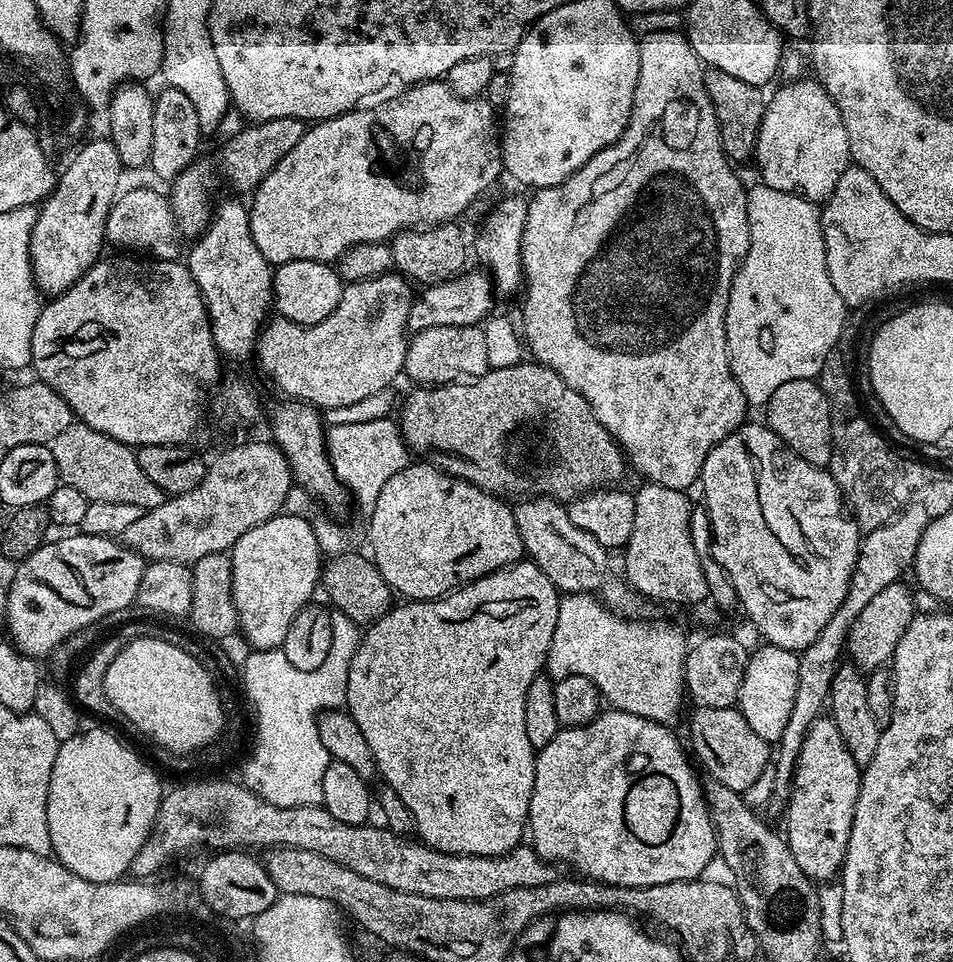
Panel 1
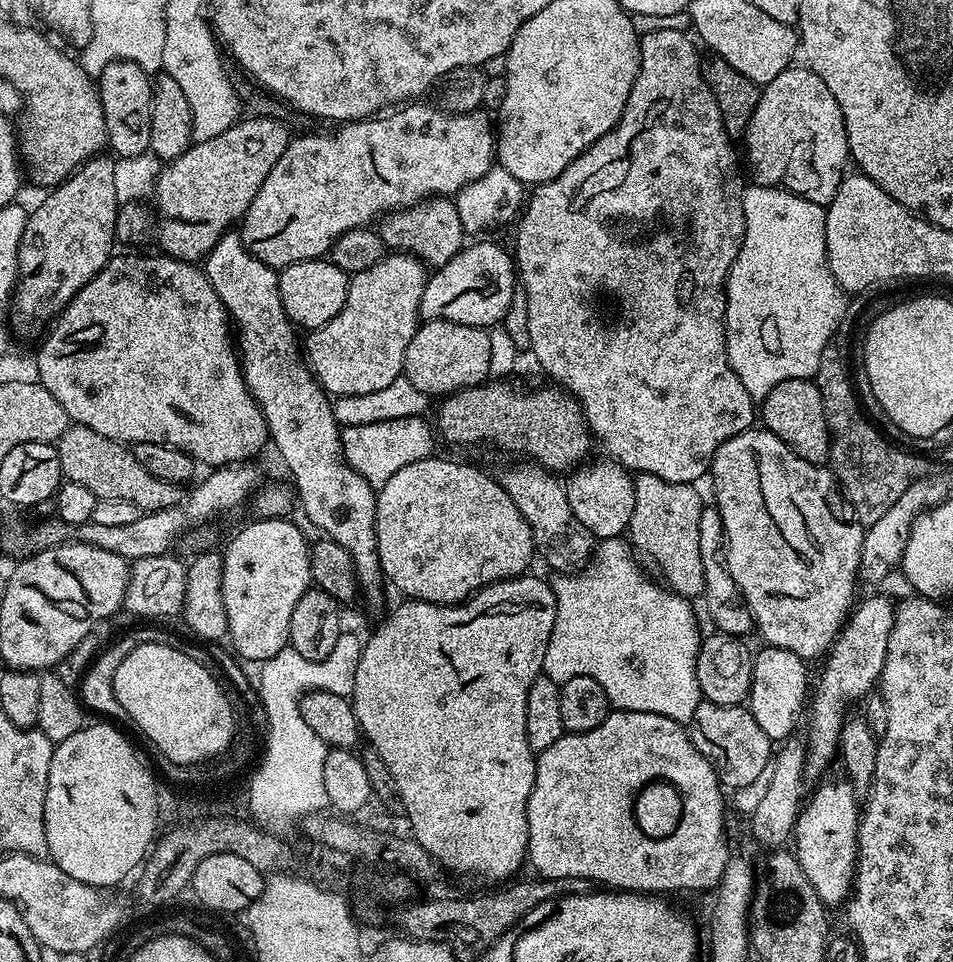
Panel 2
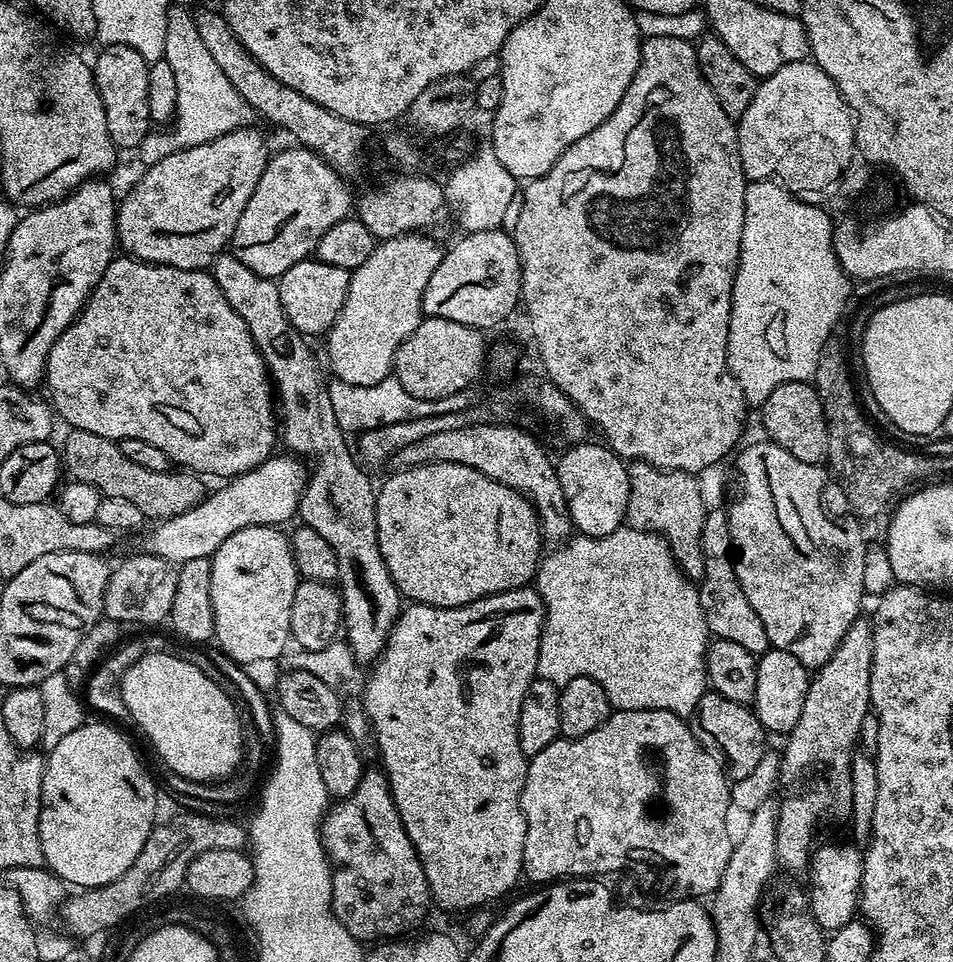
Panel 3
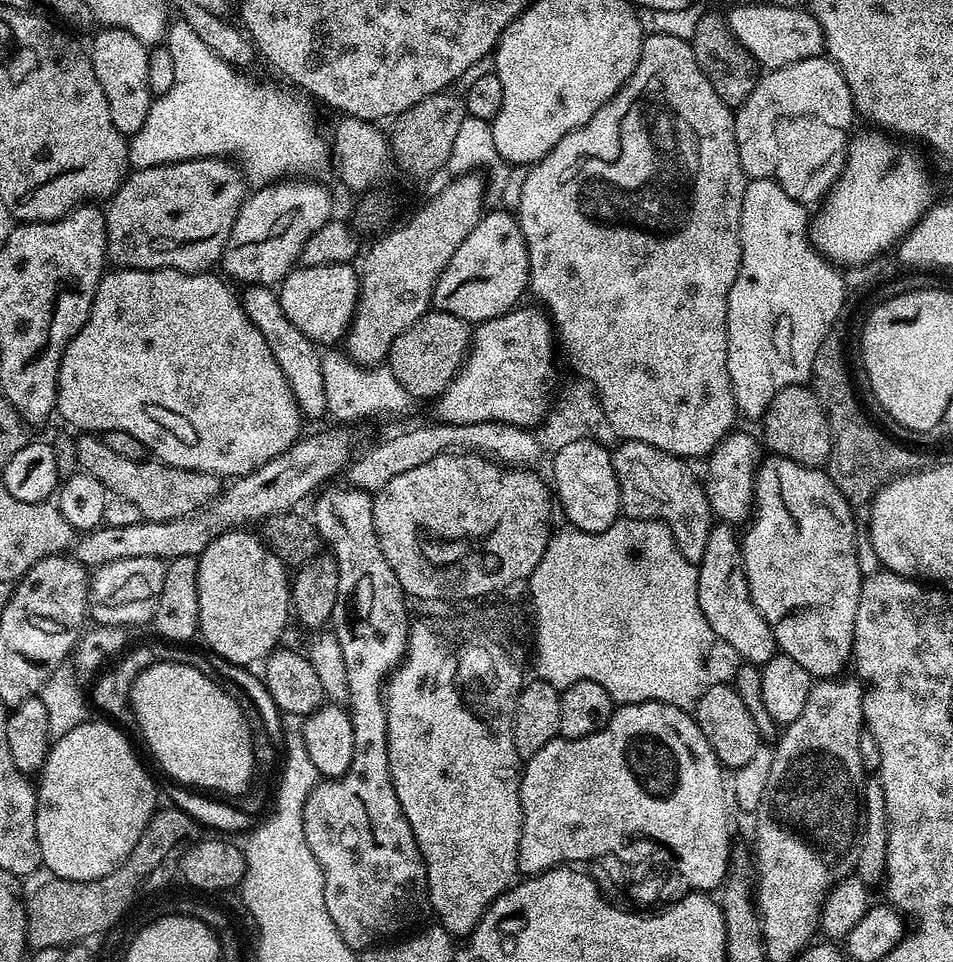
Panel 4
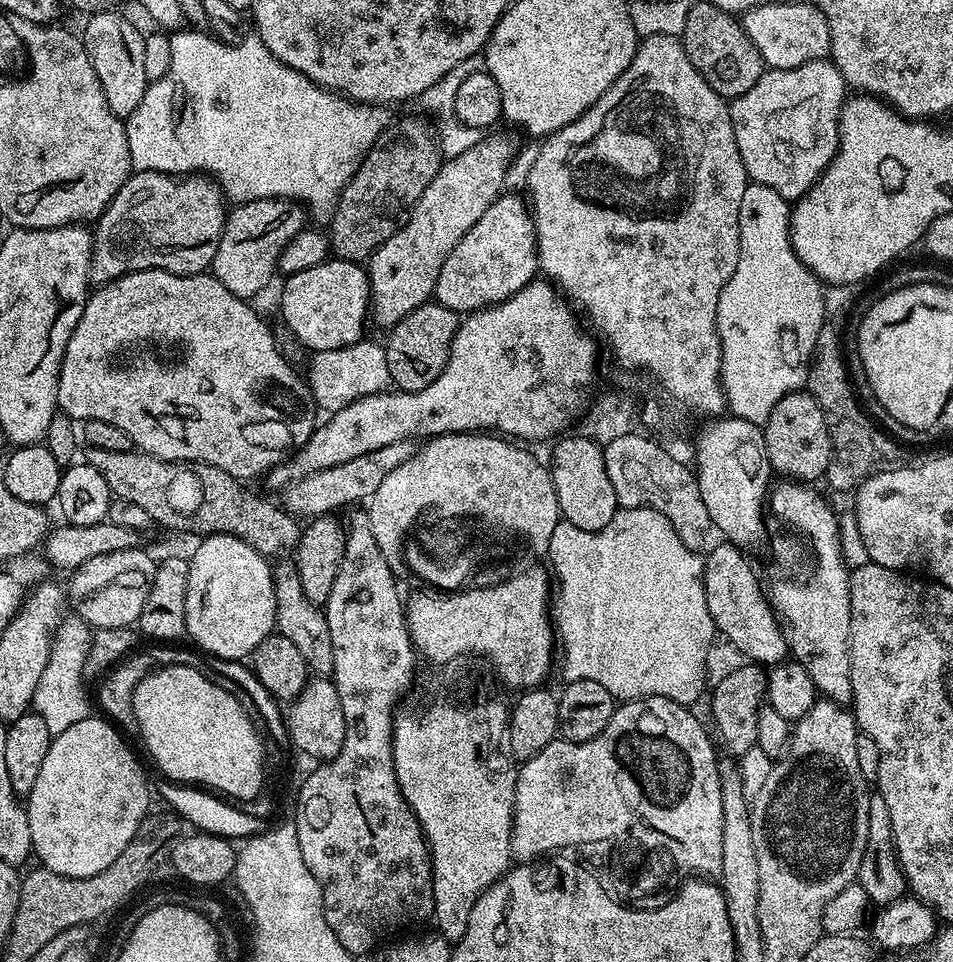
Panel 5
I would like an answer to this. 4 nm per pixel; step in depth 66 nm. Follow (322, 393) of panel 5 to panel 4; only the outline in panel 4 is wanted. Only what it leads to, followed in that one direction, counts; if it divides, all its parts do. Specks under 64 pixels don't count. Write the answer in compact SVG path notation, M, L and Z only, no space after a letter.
M340 350L327 351L322 357L322 382L325 383L327 413L342 424L354 422L372 416L400 414L410 403L405 387L398 382L387 365L363 366L356 364L347 353Z

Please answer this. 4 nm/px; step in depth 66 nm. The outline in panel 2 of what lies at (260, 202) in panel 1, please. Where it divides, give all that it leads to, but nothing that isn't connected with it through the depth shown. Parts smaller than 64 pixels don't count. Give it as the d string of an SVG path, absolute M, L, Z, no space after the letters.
M408 102L387 114L377 115L375 118L341 123L337 127L340 128L337 132L320 132L317 136L300 136L297 140L296 137L289 139L286 154L282 154L282 158L278 158L278 162L274 162L270 174L266 174L266 182L262 182L258 194L254 194L254 202L250 202L244 219L239 225L241 228L238 228L238 235L246 246L246 250L263 264L269 264L271 268L277 270L290 266L294 262L319 260L331 253L336 240L347 231L369 227L381 214L410 208L433 198L455 197L456 193L461 192L467 184L485 176L493 168L496 160L496 137L493 121L488 121L489 113L484 110L449 112L435 103L433 103L434 105L420 103L424 102Z

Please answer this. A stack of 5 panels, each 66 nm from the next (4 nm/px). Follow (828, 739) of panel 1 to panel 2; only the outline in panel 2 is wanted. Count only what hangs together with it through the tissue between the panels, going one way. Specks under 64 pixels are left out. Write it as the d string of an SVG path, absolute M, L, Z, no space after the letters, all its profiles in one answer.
M847 779L828 780L803 801L796 818L794 855L802 874L810 878L814 894L826 906L843 905L852 891L852 878L856 875L856 831L860 829L858 797Z

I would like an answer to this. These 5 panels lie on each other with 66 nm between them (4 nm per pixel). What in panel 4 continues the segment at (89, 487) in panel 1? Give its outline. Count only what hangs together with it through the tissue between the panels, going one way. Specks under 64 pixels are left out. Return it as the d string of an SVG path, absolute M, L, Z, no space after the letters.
M80 434L77 437L76 460L80 463L77 464L79 471L98 478L98 482L102 482L109 494L139 504L145 520L177 520L188 516L205 508L222 491L221 477L209 472L186 470L159 463L152 458L126 458L123 454L110 450L104 439L96 434Z

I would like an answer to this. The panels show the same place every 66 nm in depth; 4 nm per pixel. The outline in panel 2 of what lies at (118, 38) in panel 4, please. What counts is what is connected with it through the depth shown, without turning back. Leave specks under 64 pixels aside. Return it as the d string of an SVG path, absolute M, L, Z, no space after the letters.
M129 60L110 62L110 66L106 66L106 70L101 72L98 77L98 91L102 102L108 148L116 151L117 157L134 158L136 155L147 153L150 149L150 110L152 109L153 83L153 77L144 72L142 66Z

